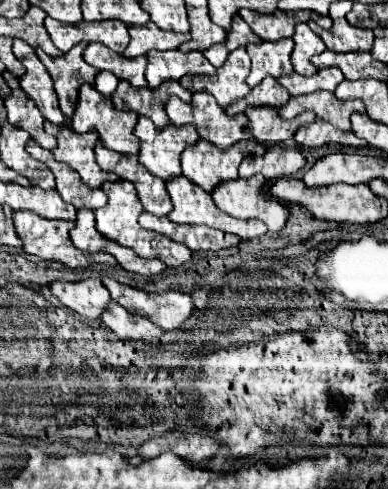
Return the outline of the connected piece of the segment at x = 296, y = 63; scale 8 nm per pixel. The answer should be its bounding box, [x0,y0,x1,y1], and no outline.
[291,23,327,75]

